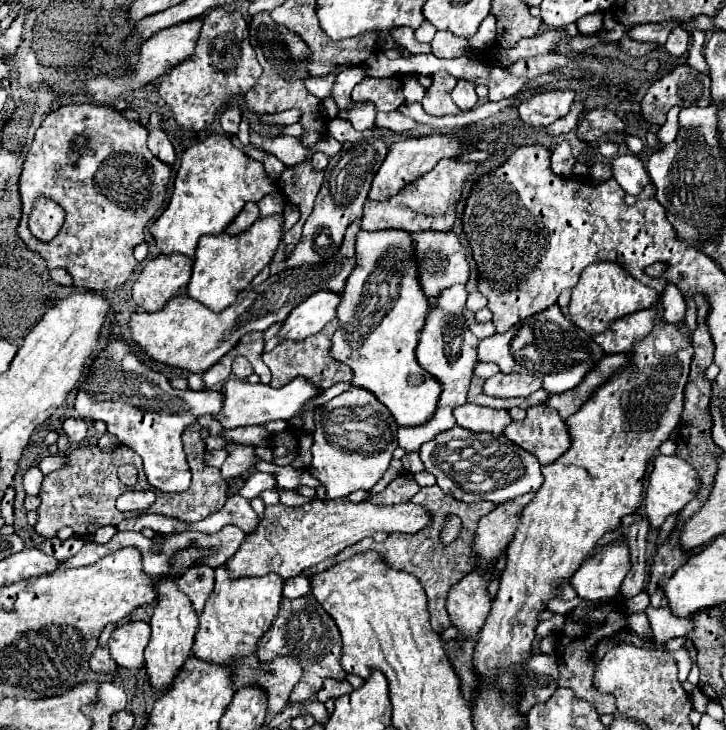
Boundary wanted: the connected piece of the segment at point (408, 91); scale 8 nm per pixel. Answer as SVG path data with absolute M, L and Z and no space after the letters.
M404 74L402 76L404 80L404 96L410 103L421 102L426 89L418 82L418 76L416 74Z

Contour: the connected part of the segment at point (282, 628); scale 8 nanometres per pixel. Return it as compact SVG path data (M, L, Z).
M312 594L304 598L296 598L296 600L282 598L280 612L274 618L272 626L268 628L268 632L258 640L256 652L258 652L258 658L262 658L264 662L272 660L272 652L280 652L280 656L290 656L300 662L304 676L302 676L302 682L290 694L292 702L310 700L320 690L324 678L336 678L336 680L346 678L346 672L342 670L342 664L340 664L342 640L340 640L338 626L334 624L332 616L318 604L318 600L314 600Z

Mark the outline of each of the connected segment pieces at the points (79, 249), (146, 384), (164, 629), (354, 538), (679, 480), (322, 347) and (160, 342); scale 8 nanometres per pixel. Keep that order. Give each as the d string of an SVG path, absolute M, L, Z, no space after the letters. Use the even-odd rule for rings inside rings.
M68 104L68 106L62 106L58 108L56 112L48 114L42 122L42 126L36 130L36 136L34 136L34 142L30 146L30 152L26 156L26 162L24 162L24 170L22 170L22 176L20 176L20 194L22 194L22 218L20 218L20 226L18 226L18 234L22 236L22 240L28 244L28 248L36 250L48 264L48 268L66 268L72 278L74 278L74 286L78 288L86 288L86 290L114 290L118 286L122 286L124 282L130 280L132 272L136 270L136 258L132 254L132 250L144 242L144 228L150 224L150 220L156 218L156 214L160 212L160 208L164 206L164 200L166 200L166 186L168 186L168 180L170 180L170 166L164 164L162 160L158 160L150 150L148 150L148 130L146 126L134 122L134 120L128 120L124 118L122 112L110 108L110 106L94 106L94 104ZM76 134L84 134L84 136L90 136L90 144L86 148L82 148L80 152L72 152L70 150L70 140L76 136ZM38 196L46 196L50 200L54 200L56 204L60 204L66 212L66 222L64 226L60 228L60 232L54 236L54 240L50 242L42 242L38 240L36 236L30 236L30 230L28 230L28 218L30 218L30 212L32 212L32 206L34 206L34 200L38 200Z
M114 326L110 330L110 344L108 350L100 352L100 356L96 358L96 366L90 368L90 374L86 378L86 382L80 386L78 390L78 398L76 398L76 412L82 418L90 418L90 420L102 420L108 424L108 432L116 434L120 444L130 446L134 452L138 452L144 460L144 472L148 482L162 492L182 492L190 486L190 468L188 462L184 460L184 450L182 450L182 432L186 430L186 426L196 424L200 416L216 416L222 408L222 392L218 390L204 390L204 392L194 392L194 390L176 390L170 386L168 378L160 372L154 372L150 368L146 368L144 364L138 362L138 358L118 340L120 328Z
M160 576L156 580L156 596L158 602L154 606L154 614L150 620L152 626L152 638L150 644L146 646L146 672L150 676L150 682L154 688L168 688L190 656L192 644L194 644L194 634L198 630L198 614L194 612L194 606L190 604L190 598L182 594L176 586L174 576Z
M312 500L300 508L288 508L284 504L266 506L264 516L258 528L246 536L246 542L238 552L226 562L232 578L240 576L264 576L268 572L276 572L282 578L298 576L304 568L314 566L326 558L336 556L350 544L372 536L376 532L408 532L414 534L422 530L430 522L430 516L424 508L406 502L406 504L390 504L376 506L372 502L350 502L342 500Z
M656 456L654 458L654 470L650 474L648 480L648 488L646 488L646 496L644 496L644 514L648 516L650 524L654 528L660 528L662 522L680 512L698 492L700 480L698 480L698 472L694 472L694 468L690 468L690 464L678 456Z
M332 320L316 336L310 336L310 338L300 340L300 342L298 340L282 340L274 350L264 352L262 354L262 360L264 360L264 364L272 372L272 386L274 388L280 388L280 386L288 384L294 376L304 376L304 378L312 380L312 384L316 384L318 388L324 388L324 390L330 388L336 382L350 382L352 380L350 368L346 368L346 364L338 364L338 360L334 360L330 356L332 334L336 330L338 330L338 320Z
M336 254L334 258L322 264L282 270L270 276L266 282L262 282L260 288L248 286L246 290L242 290L238 294L238 300L220 314L214 314L210 308L182 294L170 300L160 312L154 312L154 314L134 312L130 316L130 334L132 334L130 338L152 360L172 368L182 368L188 372L202 374L206 372L206 368L214 366L226 352L230 352L230 348L234 348L234 344L238 344L238 340L246 332L256 332L256 330L264 332L272 324L286 320L286 316L314 292L318 290L342 292L344 282L350 276L354 266L356 266L356 258L346 260L344 256Z

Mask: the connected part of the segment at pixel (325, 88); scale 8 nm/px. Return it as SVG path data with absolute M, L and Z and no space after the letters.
M334 70L330 76L322 76L322 78L308 78L306 88L311 94L321 100L330 98L332 88L334 88L334 84L336 84L336 76L338 76L338 72Z

